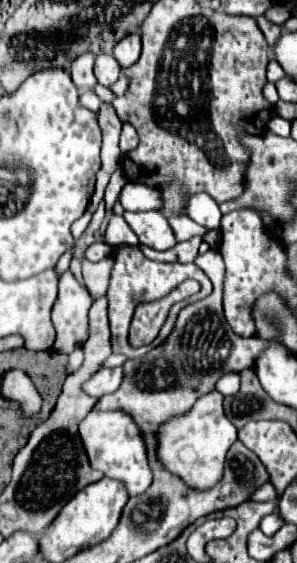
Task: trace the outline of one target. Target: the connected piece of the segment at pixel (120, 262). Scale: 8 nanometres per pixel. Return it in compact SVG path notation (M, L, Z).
M121 249L115 253L115 267L113 267L113 287L109 287L107 293L108 319L111 331L111 345L113 345L113 353L121 353L129 359L135 357L143 357L145 353L149 353L153 347L151 345L133 349L127 341L127 331L129 331L131 317L133 311L139 303L149 303L149 301L157 301L161 297L165 297L171 289L175 289L181 281L185 279L195 279L201 283L201 290L195 295L194 301L204 299L213 290L210 279L207 275L193 263L162 263L147 259L139 249Z

